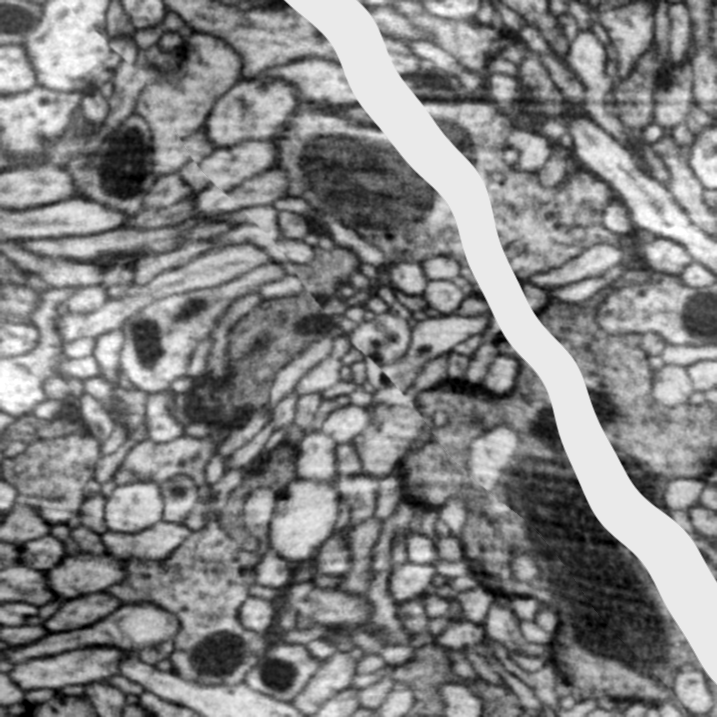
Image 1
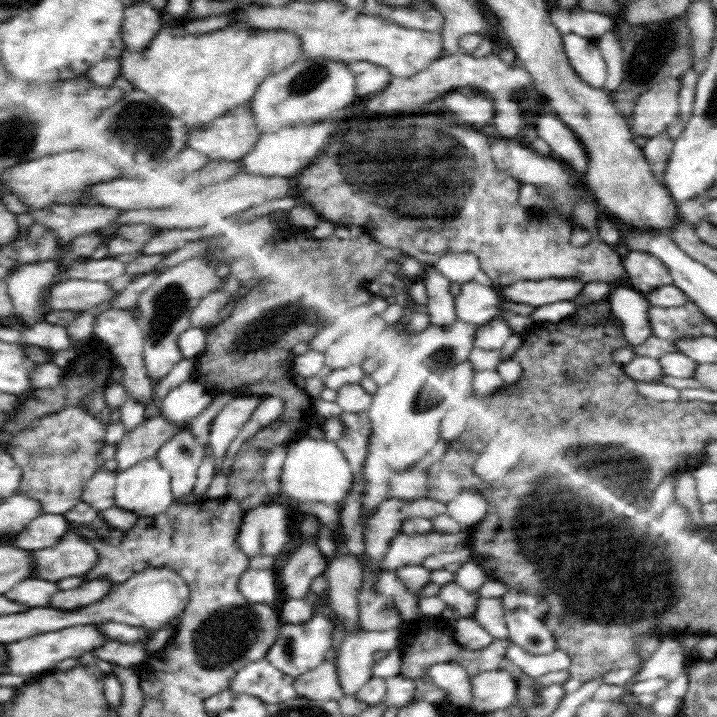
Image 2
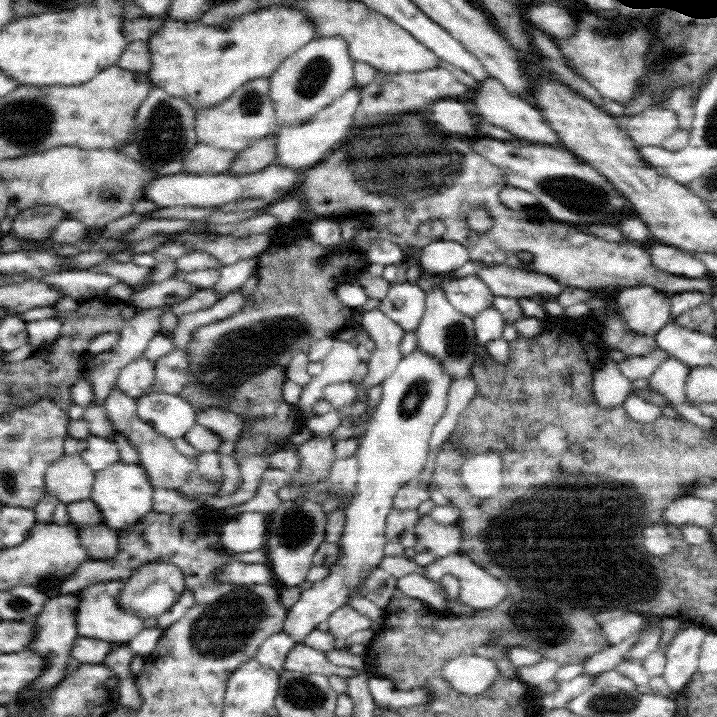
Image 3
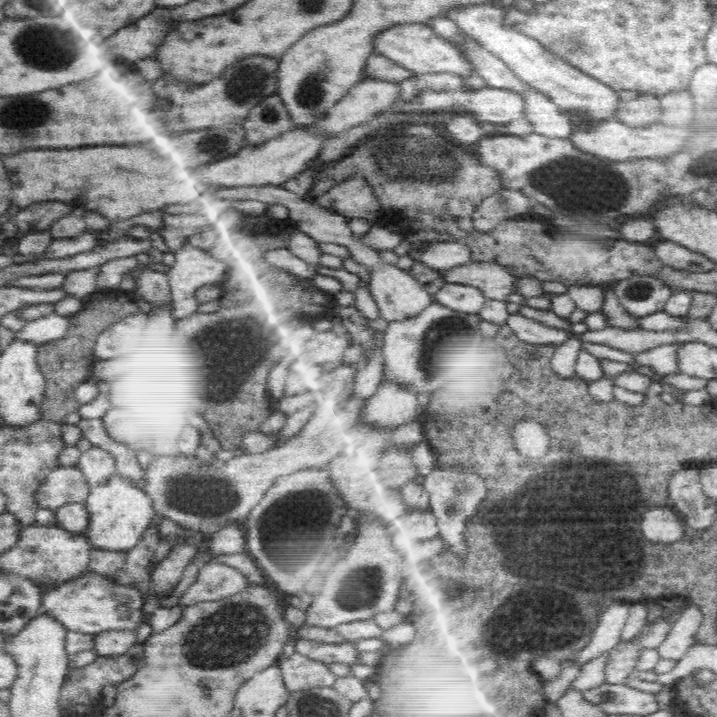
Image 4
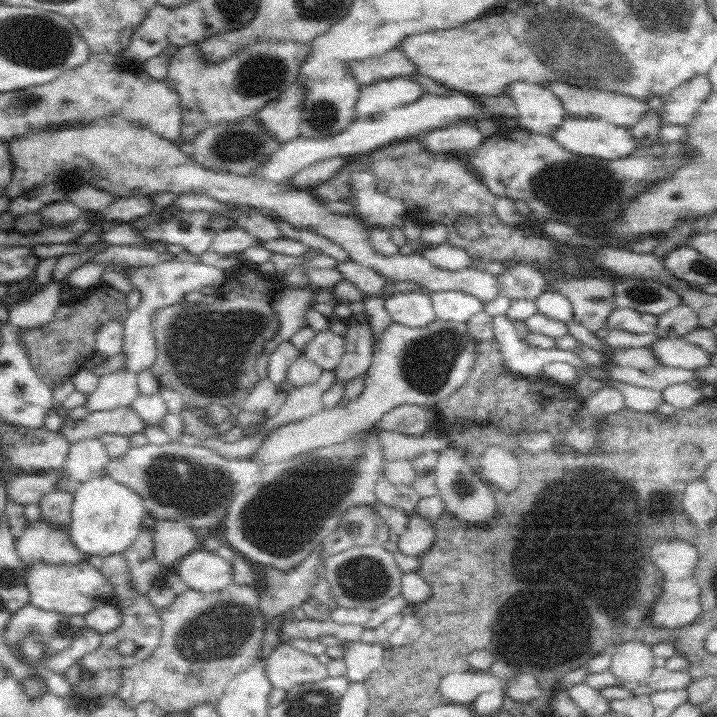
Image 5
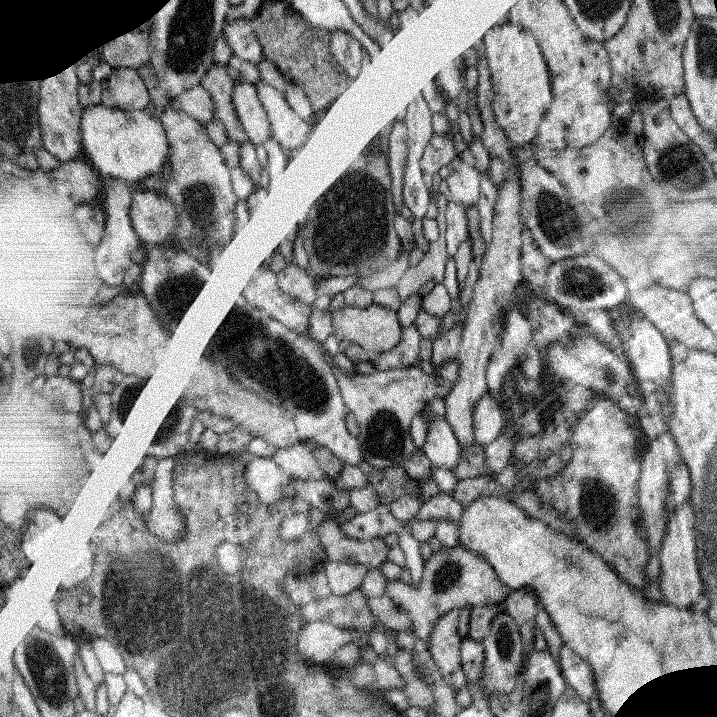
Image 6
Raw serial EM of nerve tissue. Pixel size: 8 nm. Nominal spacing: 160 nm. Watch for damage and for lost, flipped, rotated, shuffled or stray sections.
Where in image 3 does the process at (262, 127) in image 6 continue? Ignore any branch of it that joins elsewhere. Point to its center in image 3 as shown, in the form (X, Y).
(138, 378)

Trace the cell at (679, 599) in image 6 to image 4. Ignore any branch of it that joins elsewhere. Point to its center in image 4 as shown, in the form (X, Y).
(583, 98)

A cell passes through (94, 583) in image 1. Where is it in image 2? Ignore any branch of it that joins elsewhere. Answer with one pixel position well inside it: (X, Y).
(72, 557)

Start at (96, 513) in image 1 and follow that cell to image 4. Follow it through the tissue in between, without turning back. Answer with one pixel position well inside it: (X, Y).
(66, 485)

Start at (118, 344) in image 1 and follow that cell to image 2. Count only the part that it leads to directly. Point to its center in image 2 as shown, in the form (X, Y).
(119, 329)

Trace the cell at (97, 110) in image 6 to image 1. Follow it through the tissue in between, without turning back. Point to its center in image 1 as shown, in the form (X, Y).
(135, 508)

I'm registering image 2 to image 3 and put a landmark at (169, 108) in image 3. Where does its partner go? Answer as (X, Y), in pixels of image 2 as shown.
(155, 106)

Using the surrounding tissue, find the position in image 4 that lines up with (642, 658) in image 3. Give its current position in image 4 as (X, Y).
(631, 654)

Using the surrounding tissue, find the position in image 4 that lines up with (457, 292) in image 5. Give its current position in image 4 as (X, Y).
(453, 285)

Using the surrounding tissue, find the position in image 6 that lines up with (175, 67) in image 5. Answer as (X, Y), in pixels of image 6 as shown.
(608, 132)

